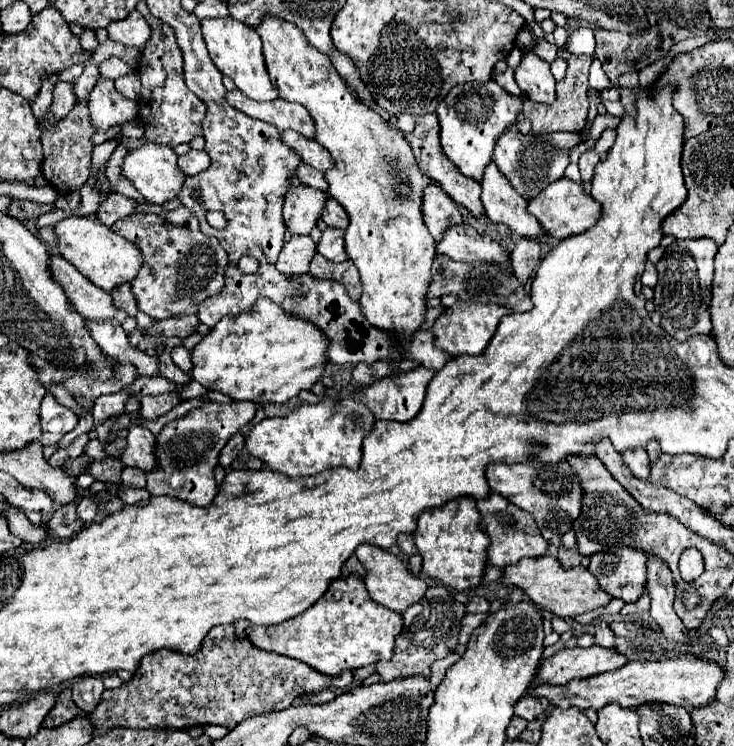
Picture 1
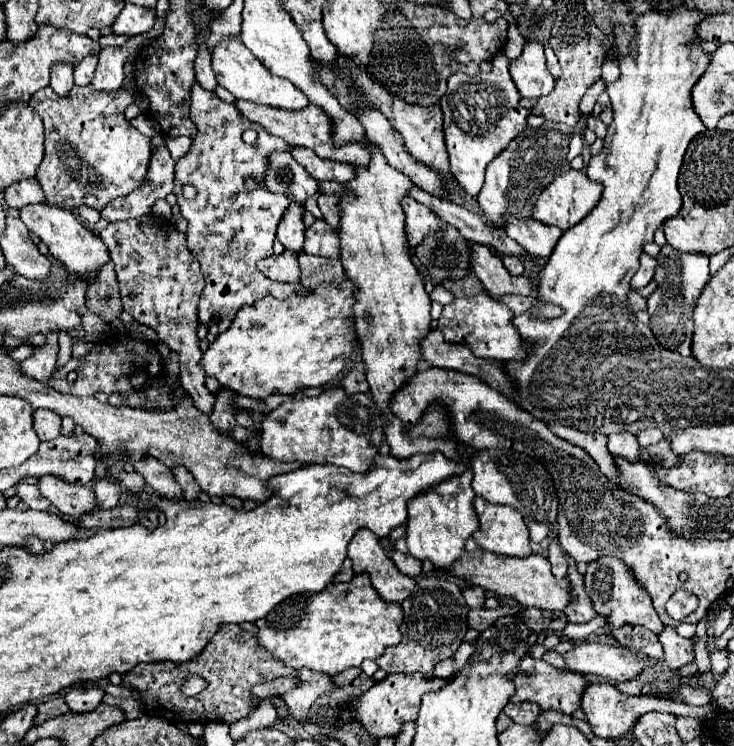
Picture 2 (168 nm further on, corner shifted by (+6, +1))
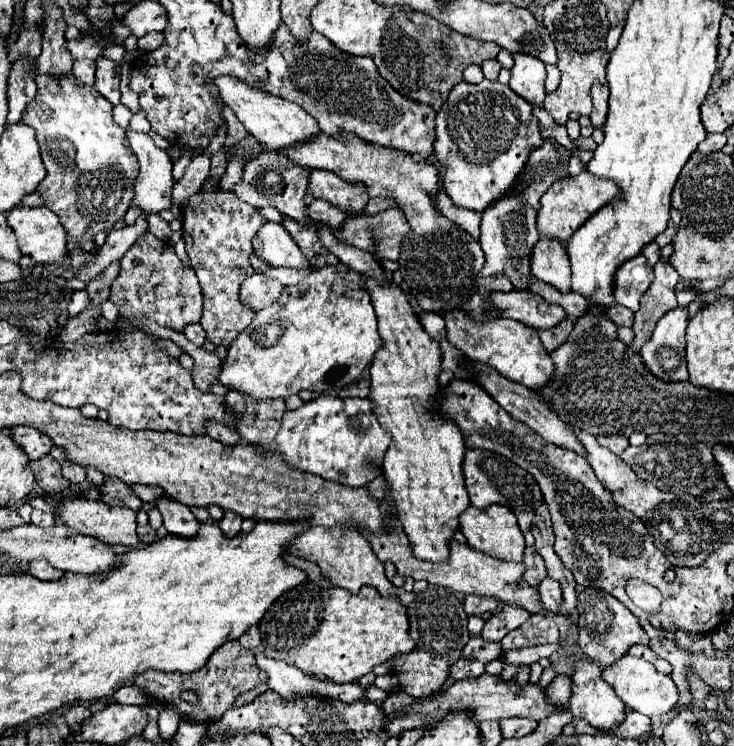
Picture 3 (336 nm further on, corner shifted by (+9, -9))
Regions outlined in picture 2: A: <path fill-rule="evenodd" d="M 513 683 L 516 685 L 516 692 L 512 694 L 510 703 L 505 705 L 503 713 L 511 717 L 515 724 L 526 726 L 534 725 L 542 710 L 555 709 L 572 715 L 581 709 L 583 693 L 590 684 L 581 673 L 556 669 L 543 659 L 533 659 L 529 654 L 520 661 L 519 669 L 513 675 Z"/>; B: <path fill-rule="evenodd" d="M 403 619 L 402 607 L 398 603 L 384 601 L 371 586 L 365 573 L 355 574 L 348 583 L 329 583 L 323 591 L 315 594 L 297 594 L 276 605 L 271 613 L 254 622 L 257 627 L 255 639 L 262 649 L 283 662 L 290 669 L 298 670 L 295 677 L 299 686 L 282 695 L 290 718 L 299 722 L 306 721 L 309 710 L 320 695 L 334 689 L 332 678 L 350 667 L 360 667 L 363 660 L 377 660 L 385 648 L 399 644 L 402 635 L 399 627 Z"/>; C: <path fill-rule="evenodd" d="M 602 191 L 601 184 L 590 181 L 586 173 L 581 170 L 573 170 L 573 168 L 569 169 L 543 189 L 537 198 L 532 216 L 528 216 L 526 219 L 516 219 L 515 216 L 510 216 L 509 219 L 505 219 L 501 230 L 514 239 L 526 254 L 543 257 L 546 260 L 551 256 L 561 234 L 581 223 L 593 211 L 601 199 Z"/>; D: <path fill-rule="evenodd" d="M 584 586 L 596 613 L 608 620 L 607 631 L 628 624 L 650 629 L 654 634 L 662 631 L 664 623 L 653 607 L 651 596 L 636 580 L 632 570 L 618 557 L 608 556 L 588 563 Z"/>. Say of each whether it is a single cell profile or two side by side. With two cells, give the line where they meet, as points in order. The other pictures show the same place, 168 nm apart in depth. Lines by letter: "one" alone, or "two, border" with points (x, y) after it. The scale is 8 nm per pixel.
A: two, border (510, 702), (529, 700), (535, 702), (541, 710)
B: two, border (298, 670), (309, 668), (316, 672), (328, 674), (331, 678)
C: two, border (531, 216), (547, 224), (563, 231)
D: one

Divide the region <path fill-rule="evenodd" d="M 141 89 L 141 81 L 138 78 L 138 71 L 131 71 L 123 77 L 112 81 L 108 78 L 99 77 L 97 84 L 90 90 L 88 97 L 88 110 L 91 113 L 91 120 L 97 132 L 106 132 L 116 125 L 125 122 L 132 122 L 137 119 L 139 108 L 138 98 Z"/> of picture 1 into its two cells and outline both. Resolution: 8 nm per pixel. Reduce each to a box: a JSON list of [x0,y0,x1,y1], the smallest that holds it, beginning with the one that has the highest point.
[[116,71,141,102],[88,77,139,132]]

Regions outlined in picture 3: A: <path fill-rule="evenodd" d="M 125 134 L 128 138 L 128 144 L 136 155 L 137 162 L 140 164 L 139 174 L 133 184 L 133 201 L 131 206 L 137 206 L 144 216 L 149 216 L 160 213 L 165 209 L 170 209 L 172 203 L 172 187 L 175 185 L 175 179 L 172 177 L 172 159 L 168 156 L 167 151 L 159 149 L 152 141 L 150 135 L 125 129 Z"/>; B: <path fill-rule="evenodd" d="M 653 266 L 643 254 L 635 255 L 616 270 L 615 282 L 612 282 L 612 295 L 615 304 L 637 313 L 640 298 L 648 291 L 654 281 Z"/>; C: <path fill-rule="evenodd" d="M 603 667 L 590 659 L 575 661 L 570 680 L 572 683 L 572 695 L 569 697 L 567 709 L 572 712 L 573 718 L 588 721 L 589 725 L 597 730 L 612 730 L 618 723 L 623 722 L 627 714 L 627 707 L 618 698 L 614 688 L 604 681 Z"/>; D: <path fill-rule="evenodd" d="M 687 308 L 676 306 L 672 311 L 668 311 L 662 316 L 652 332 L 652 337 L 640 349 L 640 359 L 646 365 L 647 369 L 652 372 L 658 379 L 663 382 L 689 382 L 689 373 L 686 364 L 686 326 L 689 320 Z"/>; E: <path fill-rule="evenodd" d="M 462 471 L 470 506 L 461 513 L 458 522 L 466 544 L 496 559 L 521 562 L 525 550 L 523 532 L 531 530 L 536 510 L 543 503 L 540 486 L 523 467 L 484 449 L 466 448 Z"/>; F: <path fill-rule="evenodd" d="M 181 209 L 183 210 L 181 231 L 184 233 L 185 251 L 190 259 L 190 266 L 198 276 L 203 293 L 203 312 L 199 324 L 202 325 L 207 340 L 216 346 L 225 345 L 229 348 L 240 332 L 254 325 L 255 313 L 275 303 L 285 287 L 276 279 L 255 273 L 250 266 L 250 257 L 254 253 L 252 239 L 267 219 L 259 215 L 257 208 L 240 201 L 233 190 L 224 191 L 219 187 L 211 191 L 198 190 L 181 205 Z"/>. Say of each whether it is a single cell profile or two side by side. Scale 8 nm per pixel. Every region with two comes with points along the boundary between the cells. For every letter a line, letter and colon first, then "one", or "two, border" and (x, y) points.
A: one
B: one
C: one
D: one
E: two, border (470, 504), (478, 508), (484, 508), (492, 503), (506, 505), (515, 515), (522, 532)
F: two, border (254, 273), (248, 276), (238, 289), (239, 300), (254, 313)

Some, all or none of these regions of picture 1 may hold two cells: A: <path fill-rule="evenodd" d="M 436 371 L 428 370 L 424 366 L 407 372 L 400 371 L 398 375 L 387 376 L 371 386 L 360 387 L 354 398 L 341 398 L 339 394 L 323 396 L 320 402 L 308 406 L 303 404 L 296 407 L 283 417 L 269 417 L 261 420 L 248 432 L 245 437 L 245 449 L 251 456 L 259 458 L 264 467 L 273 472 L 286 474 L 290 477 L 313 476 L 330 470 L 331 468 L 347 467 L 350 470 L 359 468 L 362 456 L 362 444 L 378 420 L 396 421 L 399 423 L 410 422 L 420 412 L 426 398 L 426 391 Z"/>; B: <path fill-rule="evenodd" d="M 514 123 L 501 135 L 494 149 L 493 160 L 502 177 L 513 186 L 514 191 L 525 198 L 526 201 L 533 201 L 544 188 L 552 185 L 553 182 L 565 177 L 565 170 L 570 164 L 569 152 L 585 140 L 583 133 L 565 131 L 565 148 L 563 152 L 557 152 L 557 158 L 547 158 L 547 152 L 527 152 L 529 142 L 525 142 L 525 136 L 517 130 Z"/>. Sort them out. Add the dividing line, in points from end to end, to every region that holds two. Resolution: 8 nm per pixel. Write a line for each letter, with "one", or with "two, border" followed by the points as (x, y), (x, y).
A: two, border (353, 399), (360, 401), (378, 419)
B: one

